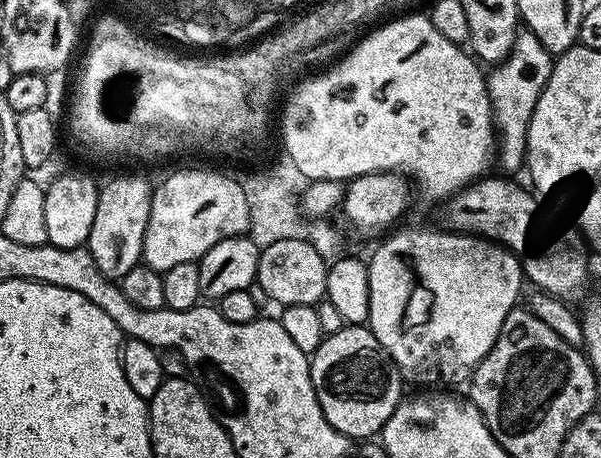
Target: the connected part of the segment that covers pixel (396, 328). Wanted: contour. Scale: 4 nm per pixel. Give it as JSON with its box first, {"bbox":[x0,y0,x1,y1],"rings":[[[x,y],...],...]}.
{"bbox":[367,228,522,387],"rings":[[[443,228],[436,229],[400,229],[389,232],[384,242],[372,253],[372,261],[367,262],[368,278],[370,279],[370,311],[368,312],[367,328],[382,343],[382,347],[392,356],[392,362],[400,369],[401,378],[405,382],[413,381],[420,387],[456,387],[469,380],[478,363],[494,347],[498,339],[498,331],[502,331],[502,323],[506,323],[506,315],[511,309],[517,308],[520,297],[520,281],[522,282],[522,262],[515,253],[491,241],[467,233],[454,233]]]}

